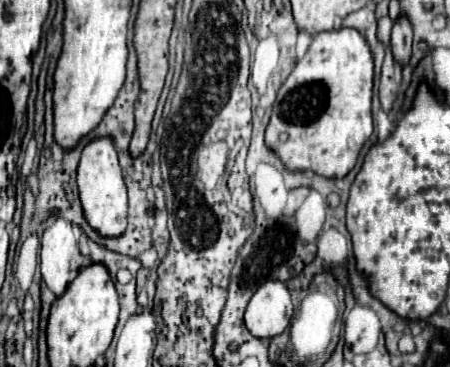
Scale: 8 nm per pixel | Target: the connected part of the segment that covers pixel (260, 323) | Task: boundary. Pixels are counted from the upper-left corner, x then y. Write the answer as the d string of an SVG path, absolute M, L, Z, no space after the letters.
M281 281L263 283L245 311L245 327L253 337L273 339L283 333L293 315L291 293Z

